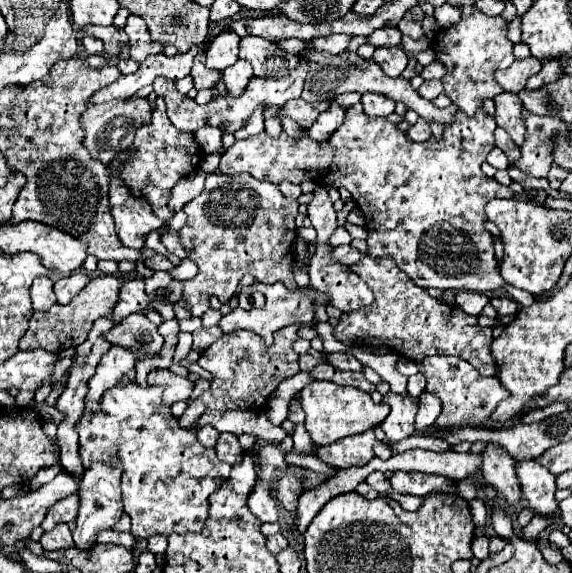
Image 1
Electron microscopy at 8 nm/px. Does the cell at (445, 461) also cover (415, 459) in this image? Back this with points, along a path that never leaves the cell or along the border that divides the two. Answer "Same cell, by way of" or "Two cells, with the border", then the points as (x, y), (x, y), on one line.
Same cell, by way of (430, 465)

